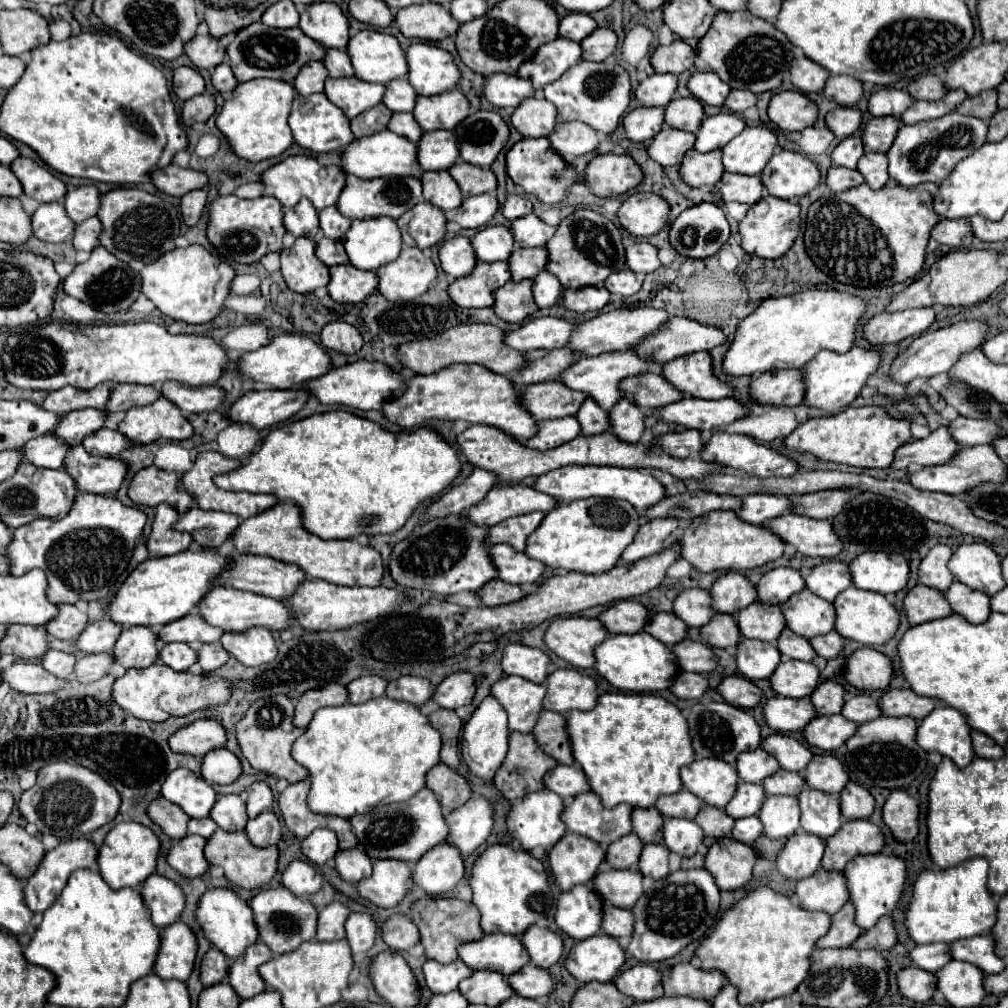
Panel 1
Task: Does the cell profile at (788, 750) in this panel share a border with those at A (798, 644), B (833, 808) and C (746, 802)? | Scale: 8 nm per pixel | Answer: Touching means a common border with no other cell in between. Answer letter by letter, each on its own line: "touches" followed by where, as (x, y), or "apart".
A: apart
B: apart
C: apart

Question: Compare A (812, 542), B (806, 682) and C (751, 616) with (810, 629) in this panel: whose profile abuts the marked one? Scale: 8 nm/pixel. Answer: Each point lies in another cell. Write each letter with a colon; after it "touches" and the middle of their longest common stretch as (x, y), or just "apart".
A: apart
B: apart
C: touches (783, 615)

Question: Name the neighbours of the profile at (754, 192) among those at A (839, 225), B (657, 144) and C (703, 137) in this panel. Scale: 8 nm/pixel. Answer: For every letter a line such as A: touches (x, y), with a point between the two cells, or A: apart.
A: apart
B: apart
C: apart

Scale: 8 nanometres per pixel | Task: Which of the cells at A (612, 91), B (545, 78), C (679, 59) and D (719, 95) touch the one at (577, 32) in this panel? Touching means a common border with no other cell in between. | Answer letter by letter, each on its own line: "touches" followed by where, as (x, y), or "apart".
A: apart
B: touches (569, 38)
C: apart
D: apart

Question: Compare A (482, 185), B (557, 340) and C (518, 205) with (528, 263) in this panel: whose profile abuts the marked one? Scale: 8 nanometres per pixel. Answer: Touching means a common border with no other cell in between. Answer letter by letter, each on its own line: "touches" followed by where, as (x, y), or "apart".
A: apart
B: apart
C: apart

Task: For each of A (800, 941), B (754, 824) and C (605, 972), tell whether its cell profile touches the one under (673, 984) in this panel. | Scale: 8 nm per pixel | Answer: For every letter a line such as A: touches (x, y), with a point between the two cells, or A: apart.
A: touches (715, 969)
B: apart
C: apart

